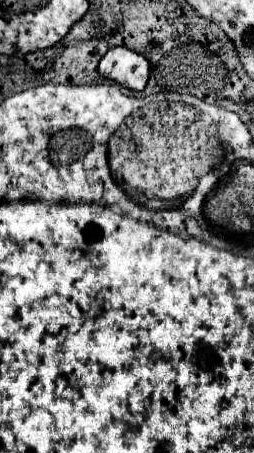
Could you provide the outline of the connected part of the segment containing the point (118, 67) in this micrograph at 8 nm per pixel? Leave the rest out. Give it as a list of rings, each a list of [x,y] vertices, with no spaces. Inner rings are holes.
[[[127,47],[109,49],[99,63],[99,73],[103,77],[117,81],[119,85],[123,85],[131,91],[145,89],[149,71],[151,71],[149,61],[143,55],[139,55]]]

